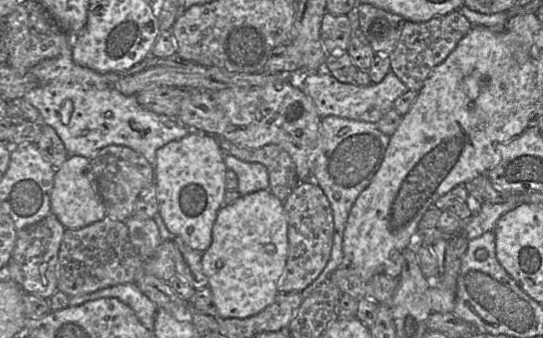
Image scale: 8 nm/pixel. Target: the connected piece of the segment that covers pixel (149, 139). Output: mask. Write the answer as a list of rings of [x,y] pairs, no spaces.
[[[72,42],[64,51],[54,57],[42,60],[28,72],[38,79],[38,86],[26,92],[23,96],[41,115],[41,122],[51,126],[62,140],[68,157],[82,156],[90,160],[103,148],[110,145],[120,145],[140,153],[153,167],[156,164],[156,152],[169,142],[186,136],[190,129],[180,124],[177,119],[159,115],[143,108],[135,96],[125,96],[114,88],[114,83],[121,73],[99,73],[89,68],[77,65],[72,58]]]

